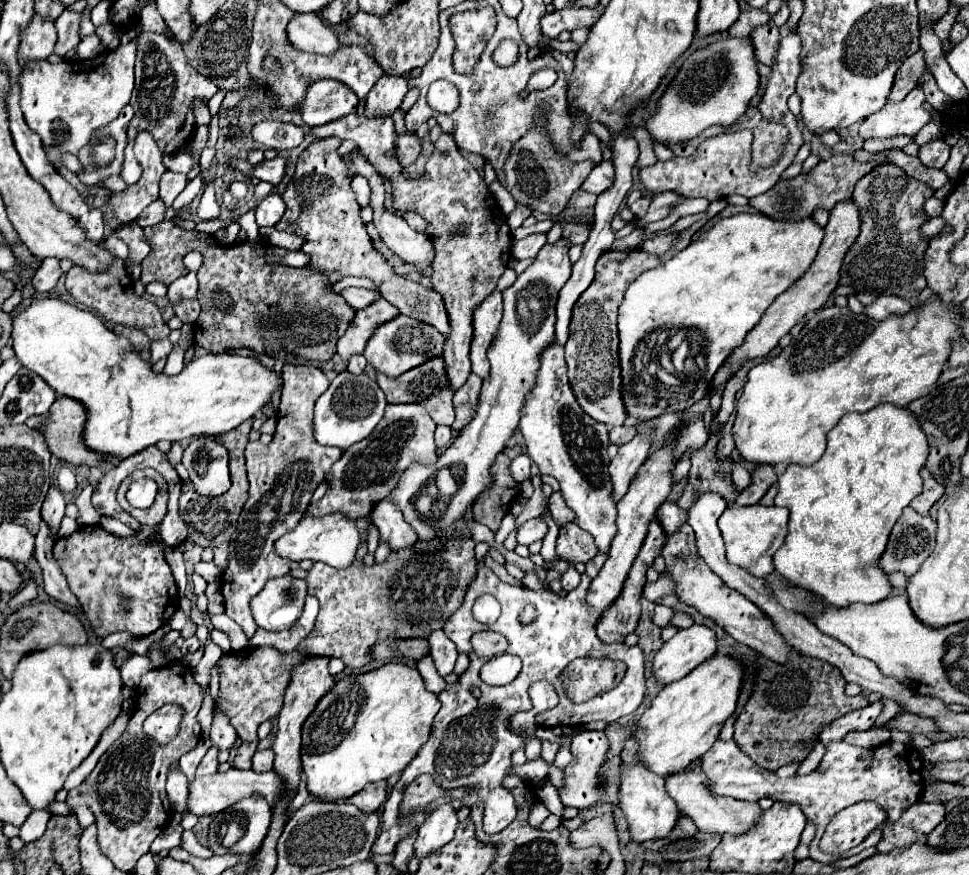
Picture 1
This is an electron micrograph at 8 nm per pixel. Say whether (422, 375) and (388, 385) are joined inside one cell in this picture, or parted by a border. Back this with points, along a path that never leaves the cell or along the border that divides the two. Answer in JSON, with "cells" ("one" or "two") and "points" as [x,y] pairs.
{"cells":"one","points":[[399,382]]}

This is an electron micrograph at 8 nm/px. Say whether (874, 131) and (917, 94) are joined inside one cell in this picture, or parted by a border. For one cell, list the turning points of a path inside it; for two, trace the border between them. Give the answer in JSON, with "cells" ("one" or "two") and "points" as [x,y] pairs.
{"cells":"one","points":[[899,120]]}

